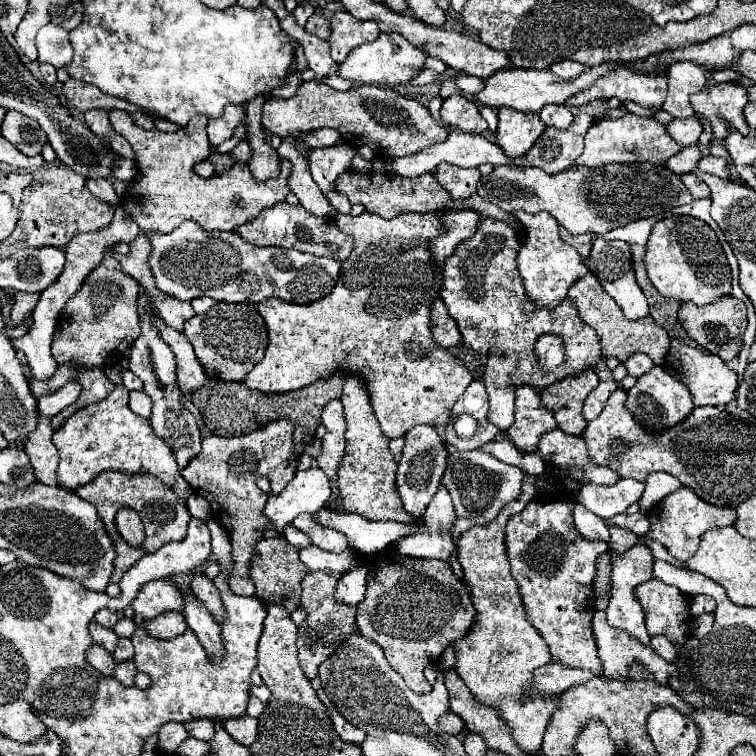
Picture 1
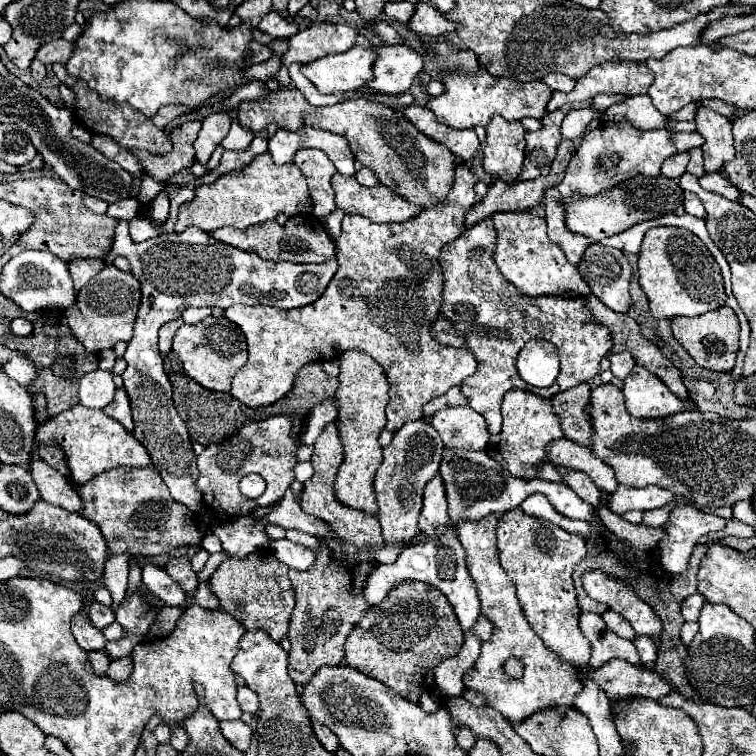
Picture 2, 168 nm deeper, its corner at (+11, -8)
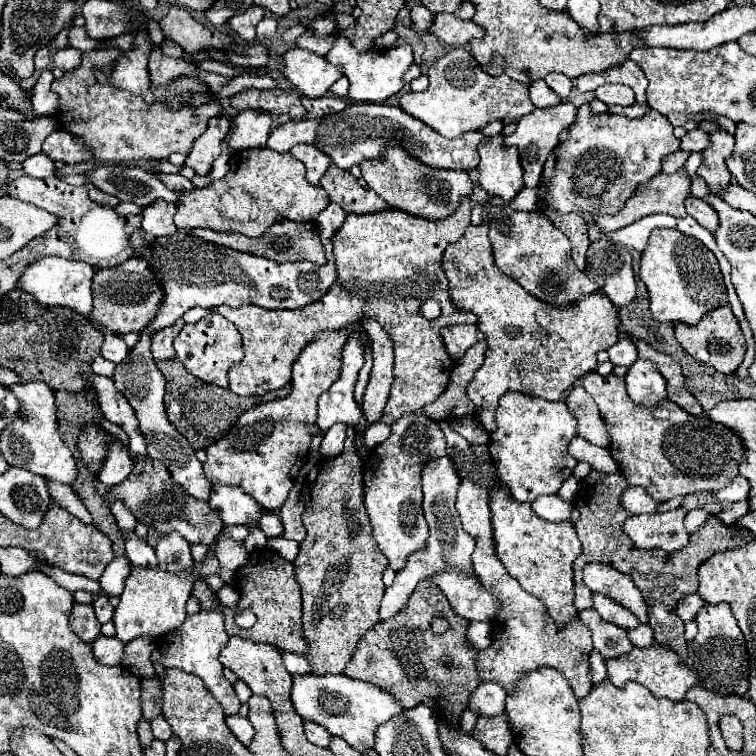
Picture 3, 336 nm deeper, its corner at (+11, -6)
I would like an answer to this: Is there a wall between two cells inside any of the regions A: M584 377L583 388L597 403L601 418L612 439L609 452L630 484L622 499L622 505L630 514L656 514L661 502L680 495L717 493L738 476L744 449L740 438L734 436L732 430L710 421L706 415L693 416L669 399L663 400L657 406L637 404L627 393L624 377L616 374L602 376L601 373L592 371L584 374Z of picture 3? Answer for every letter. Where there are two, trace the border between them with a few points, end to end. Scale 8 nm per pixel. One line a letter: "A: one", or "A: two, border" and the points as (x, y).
A: two, border (629, 485), (639, 485), (660, 502)

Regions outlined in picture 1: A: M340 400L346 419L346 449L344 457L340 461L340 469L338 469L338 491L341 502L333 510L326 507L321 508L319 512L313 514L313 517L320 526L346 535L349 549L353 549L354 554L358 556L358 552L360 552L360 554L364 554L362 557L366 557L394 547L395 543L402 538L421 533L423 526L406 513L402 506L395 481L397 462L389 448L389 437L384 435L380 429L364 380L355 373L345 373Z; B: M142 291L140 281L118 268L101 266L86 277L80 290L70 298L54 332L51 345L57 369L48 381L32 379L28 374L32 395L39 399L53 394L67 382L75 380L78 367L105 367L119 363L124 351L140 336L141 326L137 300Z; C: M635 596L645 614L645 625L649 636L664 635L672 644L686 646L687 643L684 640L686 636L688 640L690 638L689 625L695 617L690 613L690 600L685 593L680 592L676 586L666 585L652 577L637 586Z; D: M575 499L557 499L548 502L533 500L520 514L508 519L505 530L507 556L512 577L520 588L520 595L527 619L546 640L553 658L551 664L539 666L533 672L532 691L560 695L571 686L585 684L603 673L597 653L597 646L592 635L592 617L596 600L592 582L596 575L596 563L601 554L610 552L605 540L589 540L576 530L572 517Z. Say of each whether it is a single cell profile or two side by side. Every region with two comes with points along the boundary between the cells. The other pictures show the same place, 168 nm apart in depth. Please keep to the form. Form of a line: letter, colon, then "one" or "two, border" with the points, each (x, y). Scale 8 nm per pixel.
A: two, border (332, 510), (359, 513), (371, 520), (415, 522)
B: one
C: one
D: two, border (553, 661), (558, 661), (570, 667), (586, 668), (593, 671), (597, 676)

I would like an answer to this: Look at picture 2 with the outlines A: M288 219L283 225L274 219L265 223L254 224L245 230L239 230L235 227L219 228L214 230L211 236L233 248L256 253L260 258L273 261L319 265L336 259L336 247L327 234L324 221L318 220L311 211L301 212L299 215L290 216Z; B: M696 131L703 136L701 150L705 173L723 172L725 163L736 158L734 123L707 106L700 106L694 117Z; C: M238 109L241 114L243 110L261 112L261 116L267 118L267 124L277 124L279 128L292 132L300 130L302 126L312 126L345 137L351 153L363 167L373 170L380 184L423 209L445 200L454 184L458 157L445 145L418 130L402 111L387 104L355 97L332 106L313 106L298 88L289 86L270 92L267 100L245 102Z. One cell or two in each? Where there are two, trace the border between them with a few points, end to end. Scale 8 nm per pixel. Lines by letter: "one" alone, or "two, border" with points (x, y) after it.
A: one
B: one
C: one

